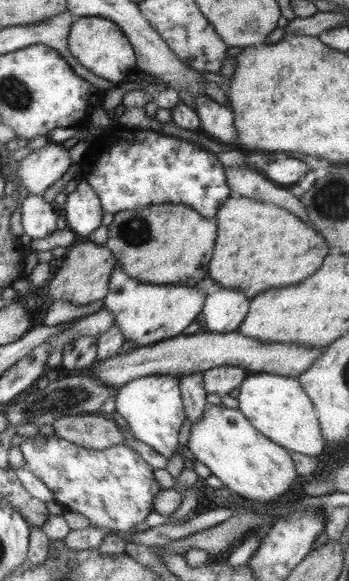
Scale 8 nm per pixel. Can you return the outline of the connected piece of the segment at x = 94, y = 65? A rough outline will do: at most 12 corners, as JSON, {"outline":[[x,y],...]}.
{"outline":[[80,17],[71,55],[115,83],[146,74],[116,23]]}

